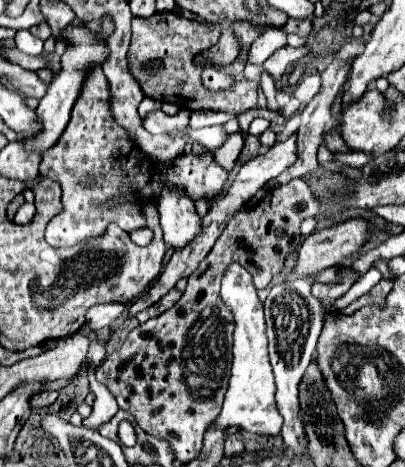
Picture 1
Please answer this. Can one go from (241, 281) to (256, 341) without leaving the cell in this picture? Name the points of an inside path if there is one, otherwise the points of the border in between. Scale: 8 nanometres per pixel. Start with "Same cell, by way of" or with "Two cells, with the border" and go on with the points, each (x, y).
Same cell, by way of (247, 311)

